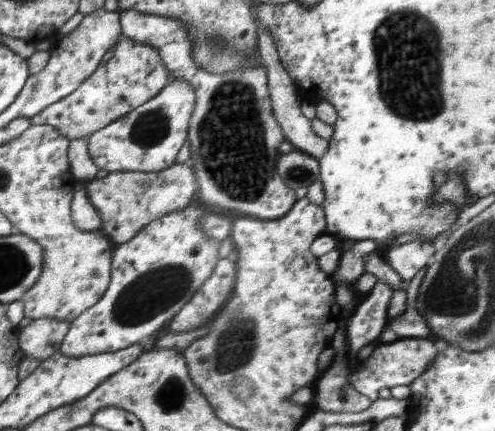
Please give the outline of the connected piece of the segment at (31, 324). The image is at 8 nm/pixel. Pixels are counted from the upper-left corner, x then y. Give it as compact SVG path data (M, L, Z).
M55 318L33 319L20 326L24 357L45 361L61 349L70 322Z

